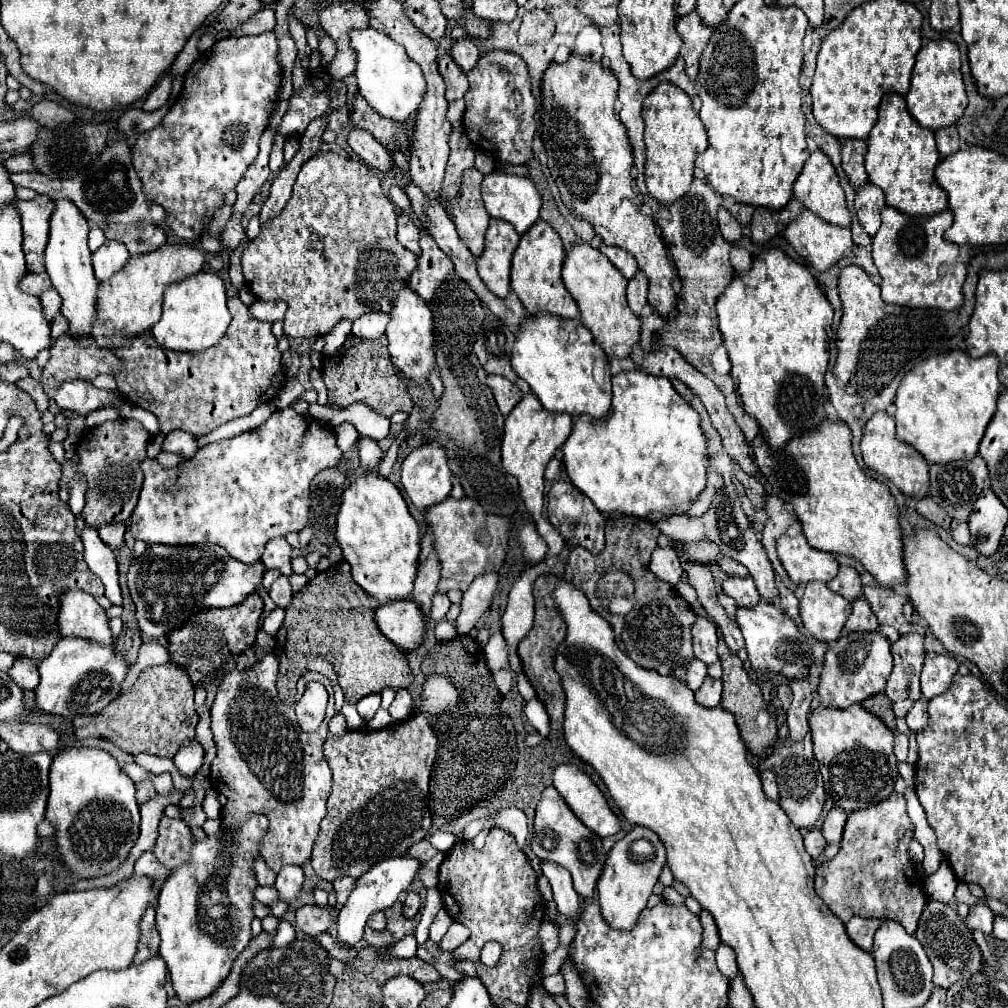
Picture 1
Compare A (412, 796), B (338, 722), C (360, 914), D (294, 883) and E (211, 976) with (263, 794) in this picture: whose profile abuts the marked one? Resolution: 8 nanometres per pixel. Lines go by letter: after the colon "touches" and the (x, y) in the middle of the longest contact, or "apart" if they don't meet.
A: touches (328, 796)
B: touches (328, 723)
C: apart
D: touches (288, 864)
E: touches (247, 818)

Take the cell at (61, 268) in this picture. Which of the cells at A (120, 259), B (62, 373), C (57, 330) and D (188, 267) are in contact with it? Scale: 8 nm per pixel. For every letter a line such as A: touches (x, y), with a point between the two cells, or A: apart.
A: touches (93, 269)
B: touches (77, 337)
C: touches (66, 319)
D: touches (96, 310)

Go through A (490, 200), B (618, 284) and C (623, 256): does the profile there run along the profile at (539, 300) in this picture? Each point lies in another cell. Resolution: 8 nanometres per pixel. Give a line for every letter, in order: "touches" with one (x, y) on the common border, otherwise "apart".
A: touches (530, 227)
B: touches (566, 287)
C: apart

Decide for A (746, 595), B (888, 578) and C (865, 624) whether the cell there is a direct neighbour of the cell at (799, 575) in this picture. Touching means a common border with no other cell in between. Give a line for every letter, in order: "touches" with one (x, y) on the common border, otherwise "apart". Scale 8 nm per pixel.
A: apart
B: touches (815, 547)
C: apart

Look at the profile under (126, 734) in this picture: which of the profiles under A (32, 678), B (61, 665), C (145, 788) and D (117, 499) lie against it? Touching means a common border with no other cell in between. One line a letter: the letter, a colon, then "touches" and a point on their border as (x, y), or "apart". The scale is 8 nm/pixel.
A: apart
B: touches (106, 706)
C: apart
D: apart

